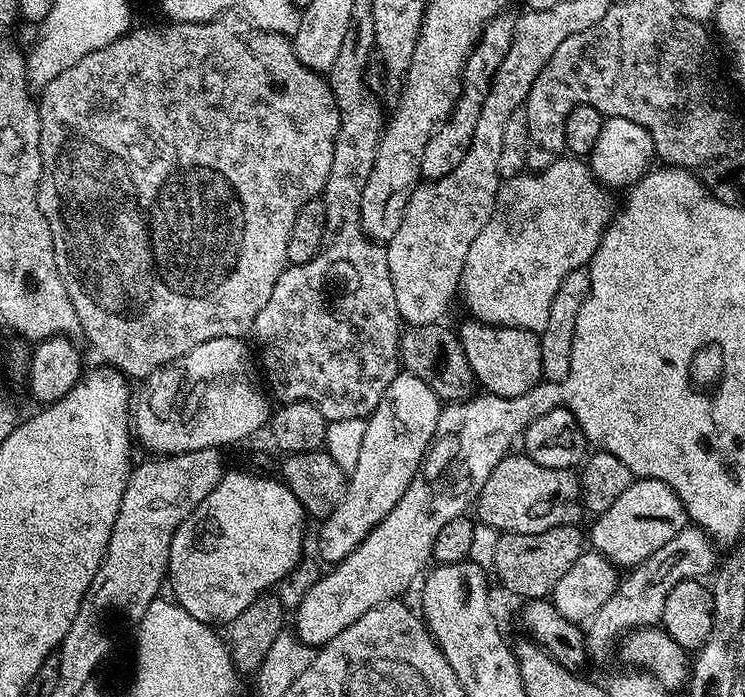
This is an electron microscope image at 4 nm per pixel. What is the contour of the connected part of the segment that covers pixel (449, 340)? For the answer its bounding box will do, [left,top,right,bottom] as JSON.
[400,323,474,401]

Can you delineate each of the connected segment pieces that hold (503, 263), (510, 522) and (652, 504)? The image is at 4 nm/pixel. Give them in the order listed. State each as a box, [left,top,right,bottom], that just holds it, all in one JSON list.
[[458,158,614,334],[478,454,586,534],[590,478,689,566]]

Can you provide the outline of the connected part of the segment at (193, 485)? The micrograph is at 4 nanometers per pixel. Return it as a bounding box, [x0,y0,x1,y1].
[84,448,226,622]

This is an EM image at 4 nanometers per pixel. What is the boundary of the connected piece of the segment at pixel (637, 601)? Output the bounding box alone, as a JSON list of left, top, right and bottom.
[587,539,718,657]

